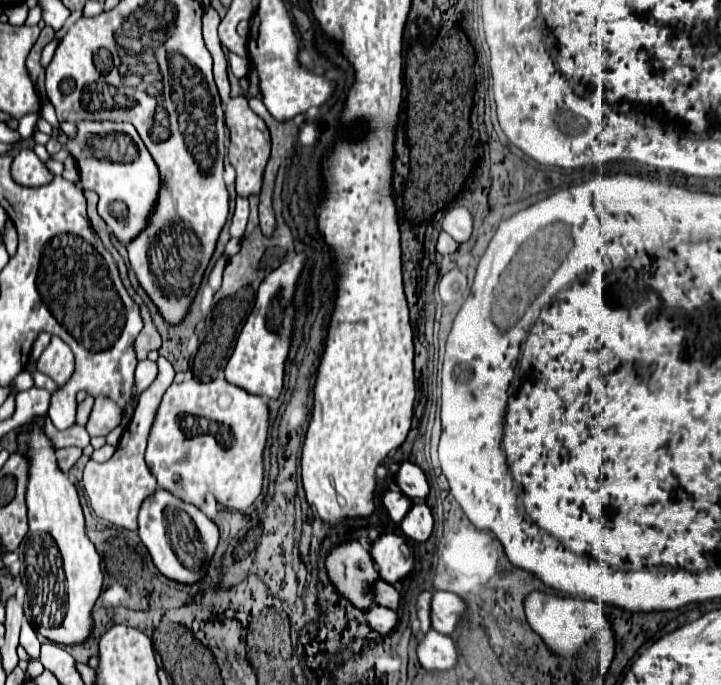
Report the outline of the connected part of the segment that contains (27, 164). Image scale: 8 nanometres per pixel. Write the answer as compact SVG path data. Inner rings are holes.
M32 149L18 151L18 155L14 157L14 163L12 163L12 177L14 177L14 181L18 181L20 185L26 185L26 187L46 185L54 179L52 171L36 157L36 153Z

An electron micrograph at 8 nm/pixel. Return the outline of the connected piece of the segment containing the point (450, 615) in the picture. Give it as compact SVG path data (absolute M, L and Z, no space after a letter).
M436 591L432 597L432 629L442 635L454 635L460 621L468 613L468 605L462 597L450 591Z

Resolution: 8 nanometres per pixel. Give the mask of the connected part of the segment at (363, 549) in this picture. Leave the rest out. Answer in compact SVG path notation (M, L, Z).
M350 541L334 547L326 557L328 577L336 589L362 611L374 607L372 587L380 579L376 563L370 555L370 543Z

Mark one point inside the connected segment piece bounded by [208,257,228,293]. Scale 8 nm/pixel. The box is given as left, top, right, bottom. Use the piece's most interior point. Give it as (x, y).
(215, 280)

